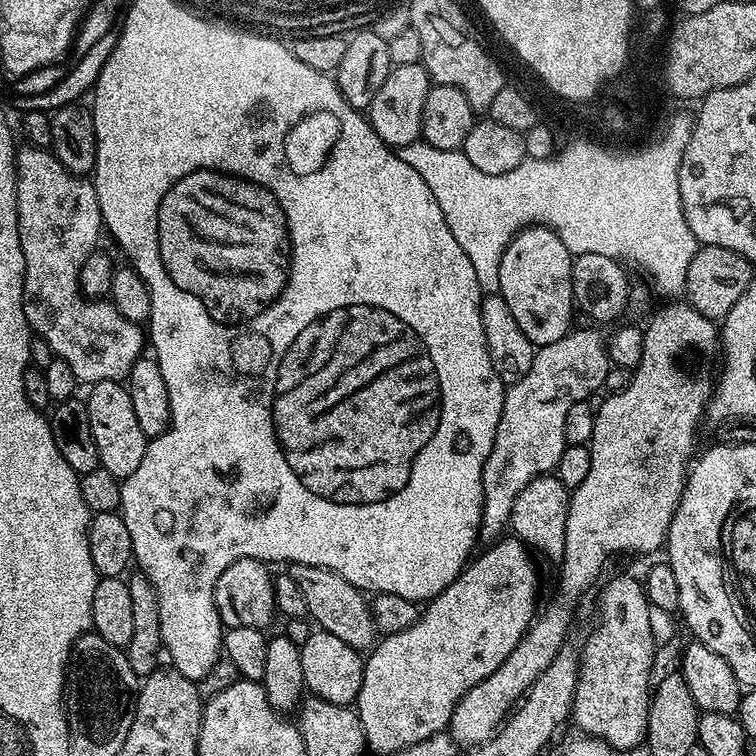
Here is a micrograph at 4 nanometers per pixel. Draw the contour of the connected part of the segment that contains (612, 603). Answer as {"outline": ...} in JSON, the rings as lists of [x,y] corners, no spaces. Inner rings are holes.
{"outline":[[[616,576],[604,589],[600,592],[600,609],[596,612],[596,625],[592,628],[592,633],[588,636],[584,648],[579,649],[580,653],[580,681],[576,687],[574,694],[574,702],[572,703],[571,723],[576,723],[581,733],[585,736],[596,736],[599,740],[604,740],[617,753],[627,753],[631,748],[641,747],[645,743],[648,734],[648,701],[650,699],[650,666],[654,662],[654,654],[656,653],[656,639],[650,630],[650,605],[646,597],[644,597],[644,586],[639,579],[636,580],[632,576]]]}

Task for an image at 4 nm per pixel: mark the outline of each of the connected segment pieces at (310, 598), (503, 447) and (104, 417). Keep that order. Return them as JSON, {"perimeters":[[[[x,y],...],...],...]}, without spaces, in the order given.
{"perimeters":[[[[293,564],[290,574],[294,582],[298,582],[298,590],[302,590],[302,598],[306,598],[308,616],[314,621],[317,629],[335,634],[337,638],[342,638],[342,642],[357,650],[368,650],[373,647],[378,633],[376,624],[372,621],[369,601],[361,589],[346,582],[342,574],[334,574],[334,570],[326,570],[322,566]]],[[[580,328],[569,331],[558,342],[539,345],[534,354],[534,362],[530,362],[530,371],[518,382],[507,385],[502,406],[502,418],[498,422],[498,430],[494,434],[494,446],[490,450],[490,458],[486,458],[486,466],[482,470],[482,490],[484,491],[484,509],[480,518],[479,539],[492,542],[501,535],[500,532],[509,527],[512,519],[514,498],[530,486],[534,478],[551,473],[562,458],[566,441],[566,410],[574,406],[574,402],[582,402],[592,398],[604,387],[604,379],[610,367],[606,340],[603,335],[595,332],[597,329]]],[[[103,380],[87,389],[86,403],[90,418],[90,434],[94,434],[94,446],[98,446],[100,467],[110,470],[118,481],[127,480],[142,463],[142,454],[146,454],[149,437],[142,434],[138,426],[138,414],[130,402],[127,387],[119,380]]]]}

